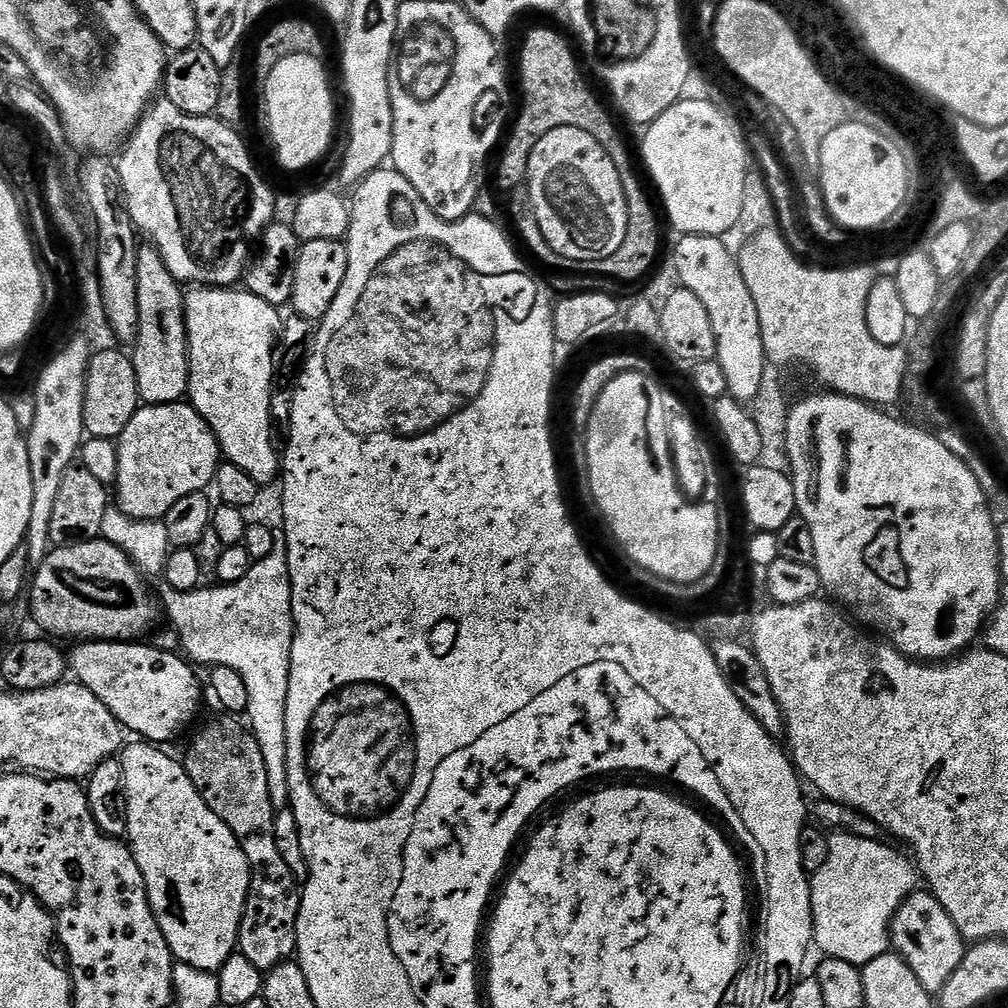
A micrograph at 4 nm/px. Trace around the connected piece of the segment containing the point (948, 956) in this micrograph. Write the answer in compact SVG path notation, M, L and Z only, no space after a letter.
M913 891L900 900L900 908L892 915L890 944L908 963L910 970L914 970L924 989L939 994L946 982L950 982L954 970L958 970L958 966L964 961L966 941L958 926L954 926L950 914L946 914L931 891L923 891Z

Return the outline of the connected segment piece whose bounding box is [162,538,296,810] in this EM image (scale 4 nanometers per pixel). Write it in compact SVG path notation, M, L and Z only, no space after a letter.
M277 538L274 550L270 550L266 558L253 563L250 574L246 574L242 582L201 586L194 592L169 591L167 595L162 600L162 608L163 611L164 608L168 611L168 616L172 619L171 627L180 635L183 655L197 665L208 664L207 666L234 670L242 678L242 682L246 682L246 691L250 694L246 720L249 720L247 723L253 738L258 746L262 746L262 759L266 761L266 782L270 782L270 802L273 809L287 809L290 804L290 782L286 770L286 694L290 678L292 635L295 634L296 627L292 624L292 587L288 551L283 539Z

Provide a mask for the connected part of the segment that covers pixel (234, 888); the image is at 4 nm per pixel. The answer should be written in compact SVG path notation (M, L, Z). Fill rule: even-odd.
M151 742L136 743L140 744L129 743L119 753L118 759L124 771L126 790L126 840L138 862L138 870L142 870L152 913L169 950L179 963L219 973L220 967L238 948L240 923L252 881L248 859L230 826L226 826L226 822L206 806L202 794L198 794L194 782L190 782L183 763L177 757L175 760L167 756L163 747Z

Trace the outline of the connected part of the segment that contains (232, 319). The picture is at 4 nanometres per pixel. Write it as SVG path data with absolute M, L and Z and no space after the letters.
M196 286L191 290L193 292L189 291L184 298L184 325L188 331L187 399L212 428L223 459L246 470L256 485L264 486L275 476L277 479L282 468L278 444L276 448L272 441L272 371L276 368L278 337L282 332L281 309L236 286Z

